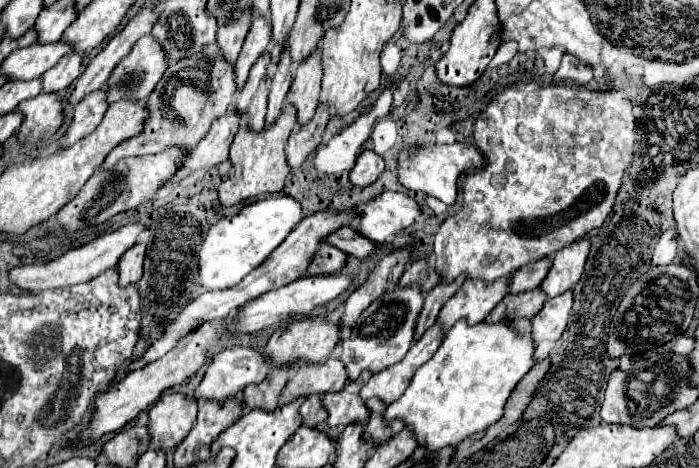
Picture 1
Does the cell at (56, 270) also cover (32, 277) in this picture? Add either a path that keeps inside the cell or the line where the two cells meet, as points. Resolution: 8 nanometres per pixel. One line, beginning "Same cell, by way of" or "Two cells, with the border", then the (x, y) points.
Same cell, by way of (44, 274)

